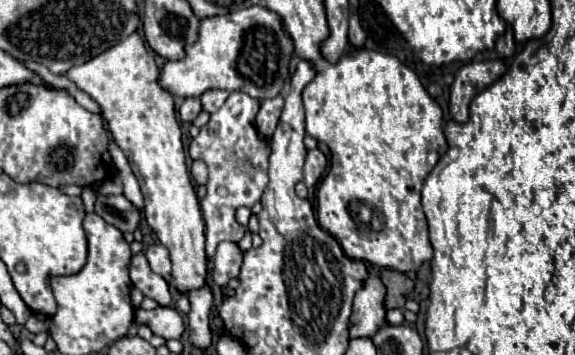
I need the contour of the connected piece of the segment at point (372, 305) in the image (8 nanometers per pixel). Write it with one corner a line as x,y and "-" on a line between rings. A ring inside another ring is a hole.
370,268
370,280
366,280
364,288
358,290
358,296
354,298
350,338
372,338
382,326
386,326
384,296
386,288
380,282
378,274

